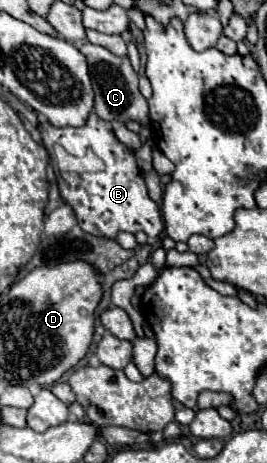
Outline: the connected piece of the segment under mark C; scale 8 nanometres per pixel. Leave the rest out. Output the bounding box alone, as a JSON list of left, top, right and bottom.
[81,42,149,122]

